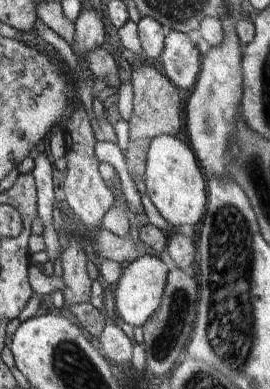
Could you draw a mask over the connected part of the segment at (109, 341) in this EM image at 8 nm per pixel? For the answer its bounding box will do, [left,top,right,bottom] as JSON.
[99,321,135,364]

